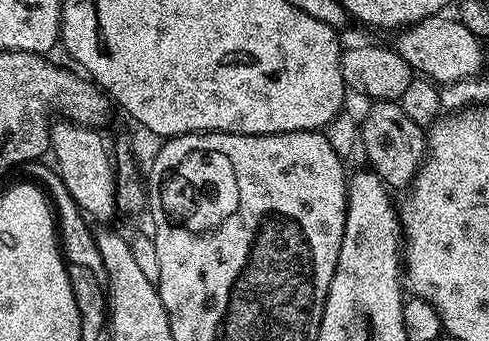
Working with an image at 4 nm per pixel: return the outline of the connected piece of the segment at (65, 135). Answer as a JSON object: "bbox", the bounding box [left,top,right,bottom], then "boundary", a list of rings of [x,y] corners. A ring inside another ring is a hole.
{"bbox":[48,120,119,224],"boundary":[[[58,120],[49,127],[48,146],[54,150],[54,162],[58,175],[64,180],[64,188],[72,196],[87,219],[106,224],[110,217],[119,213],[117,206],[117,180],[111,151],[102,143],[97,129],[81,126],[69,120]]]}

